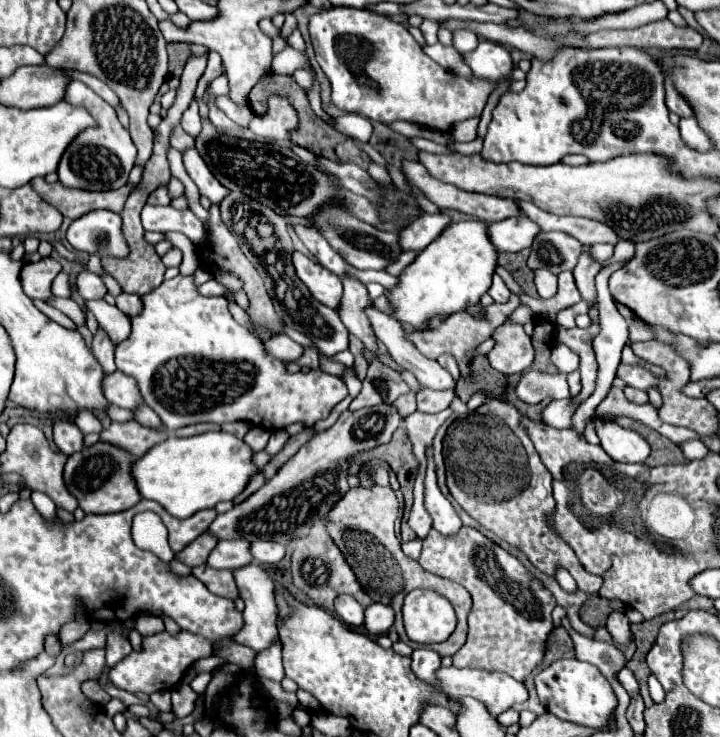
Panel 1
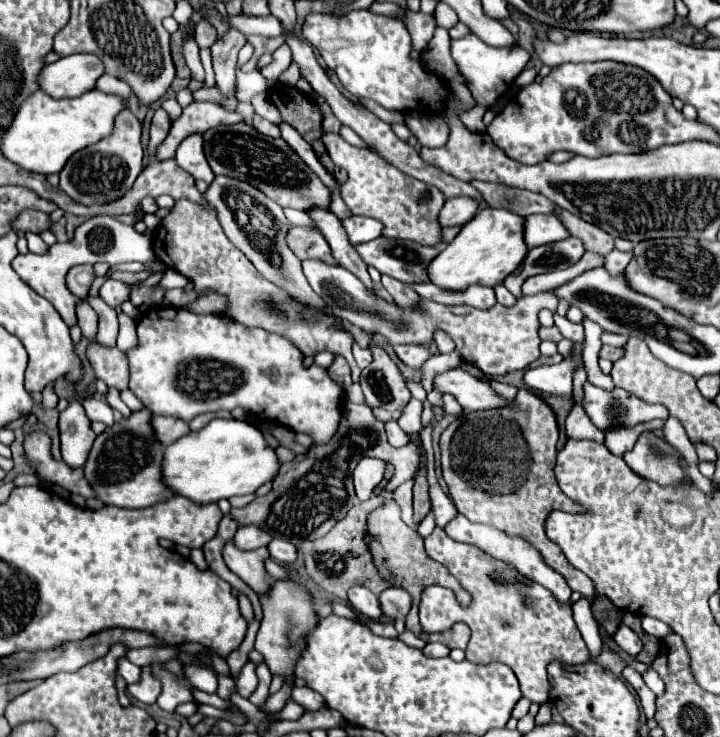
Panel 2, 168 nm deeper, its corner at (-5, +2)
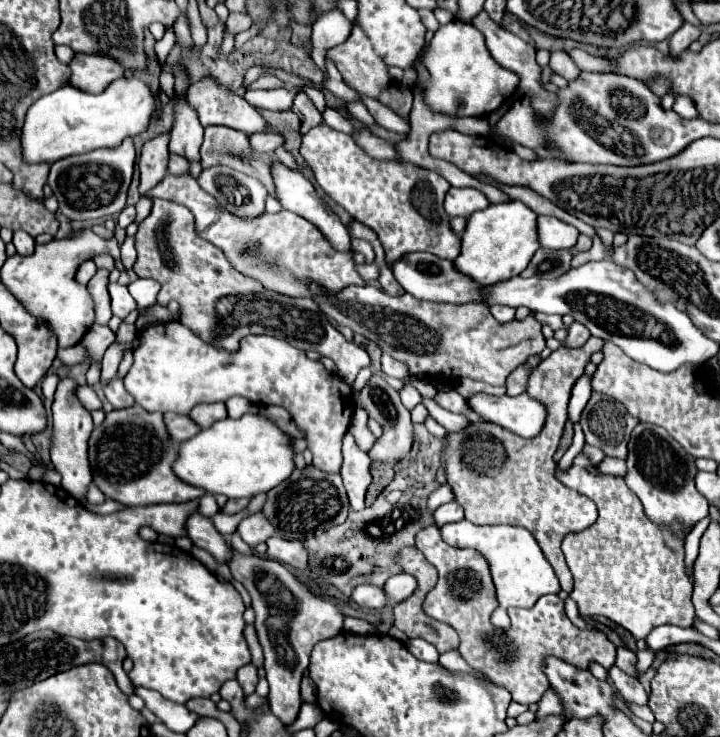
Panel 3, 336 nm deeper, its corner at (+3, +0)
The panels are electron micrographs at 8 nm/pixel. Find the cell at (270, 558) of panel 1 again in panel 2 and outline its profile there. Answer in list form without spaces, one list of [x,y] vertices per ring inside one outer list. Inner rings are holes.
[[[271,540],[267,548],[269,548],[271,558],[277,560],[277,562],[289,564],[289,562],[295,562],[295,558],[297,558],[295,546],[291,542],[287,542],[287,540]]]

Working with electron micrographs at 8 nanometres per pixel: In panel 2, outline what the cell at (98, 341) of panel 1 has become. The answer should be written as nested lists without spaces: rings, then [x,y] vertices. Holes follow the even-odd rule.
[[[99,296],[97,298],[87,298],[93,310],[99,316],[99,332],[97,332],[97,342],[105,344],[107,348],[115,348],[119,324],[117,324],[117,314],[111,306],[107,306]]]

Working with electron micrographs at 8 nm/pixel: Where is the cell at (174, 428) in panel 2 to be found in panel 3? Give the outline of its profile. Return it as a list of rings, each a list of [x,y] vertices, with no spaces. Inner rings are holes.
[[[169,412],[169,414],[165,414],[165,424],[167,424],[167,430],[175,442],[185,442],[185,440],[193,438],[197,434],[197,430],[201,430],[201,426],[197,426],[185,414]]]

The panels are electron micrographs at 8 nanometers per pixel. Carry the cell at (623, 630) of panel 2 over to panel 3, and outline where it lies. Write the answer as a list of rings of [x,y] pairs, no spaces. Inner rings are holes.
[[[617,648],[617,660],[615,664],[629,676],[639,678],[639,670],[637,670],[637,654],[629,648]]]

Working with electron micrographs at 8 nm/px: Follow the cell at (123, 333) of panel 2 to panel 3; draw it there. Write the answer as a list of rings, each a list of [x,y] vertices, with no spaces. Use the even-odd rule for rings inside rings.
[[[111,344],[109,350],[103,356],[103,370],[101,370],[101,384],[105,384],[107,380],[111,380],[117,374],[117,366],[119,360],[123,356],[123,350],[131,348],[131,344]]]

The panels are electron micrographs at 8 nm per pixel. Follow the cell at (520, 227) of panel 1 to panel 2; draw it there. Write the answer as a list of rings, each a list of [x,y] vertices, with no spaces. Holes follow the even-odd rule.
[[[545,214],[525,216],[525,244],[527,244],[527,248],[551,244],[551,242],[563,240],[567,236],[569,236],[567,228],[555,216],[545,216]]]

